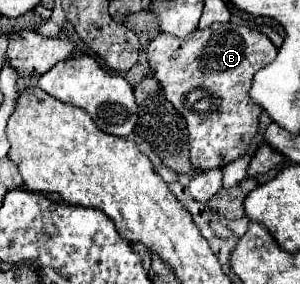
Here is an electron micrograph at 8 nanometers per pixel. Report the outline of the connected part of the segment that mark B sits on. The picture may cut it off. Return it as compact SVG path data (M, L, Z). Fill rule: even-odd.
M213 23L207 29L197 29L187 43L173 43L171 35L157 35L147 47L147 61L153 69L153 77L159 81L165 97L185 117L189 129L191 163L199 169L225 167L227 163L241 157L259 129L259 107L249 101L249 87L255 71L271 63L277 55L277 47L259 31L233 25Z

